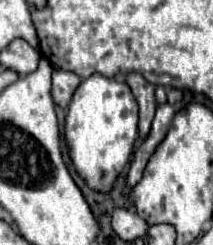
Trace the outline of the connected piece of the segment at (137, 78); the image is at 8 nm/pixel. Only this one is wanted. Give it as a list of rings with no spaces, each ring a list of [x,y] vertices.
[[[130,73],[126,77],[126,83],[130,85],[138,105],[140,105],[140,123],[138,123],[138,133],[144,139],[150,133],[150,125],[156,113],[156,97],[154,97],[154,85],[148,83],[140,73]]]

